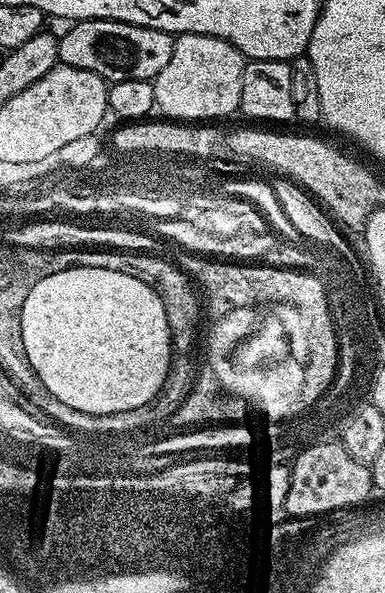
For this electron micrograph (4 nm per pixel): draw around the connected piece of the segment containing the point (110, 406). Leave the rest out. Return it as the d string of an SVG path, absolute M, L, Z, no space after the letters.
M74 267L43 278L22 305L20 328L26 357L42 385L71 410L84 414L97 417L137 410L155 398L170 369L172 327L158 293L138 277L114 269Z

